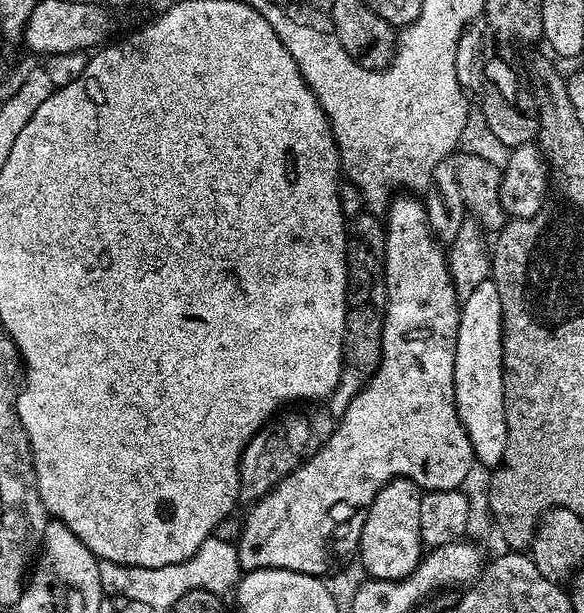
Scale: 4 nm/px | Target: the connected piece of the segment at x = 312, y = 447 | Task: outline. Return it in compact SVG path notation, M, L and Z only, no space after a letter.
M325 406L306 408L309 408L306 412L286 411L281 414L286 416L278 415L259 429L251 442L247 442L239 466L239 500L242 505L252 506L263 499L276 484L287 478L287 474L294 472L304 460L311 459L325 445L327 438L331 438L335 427L334 413Z

